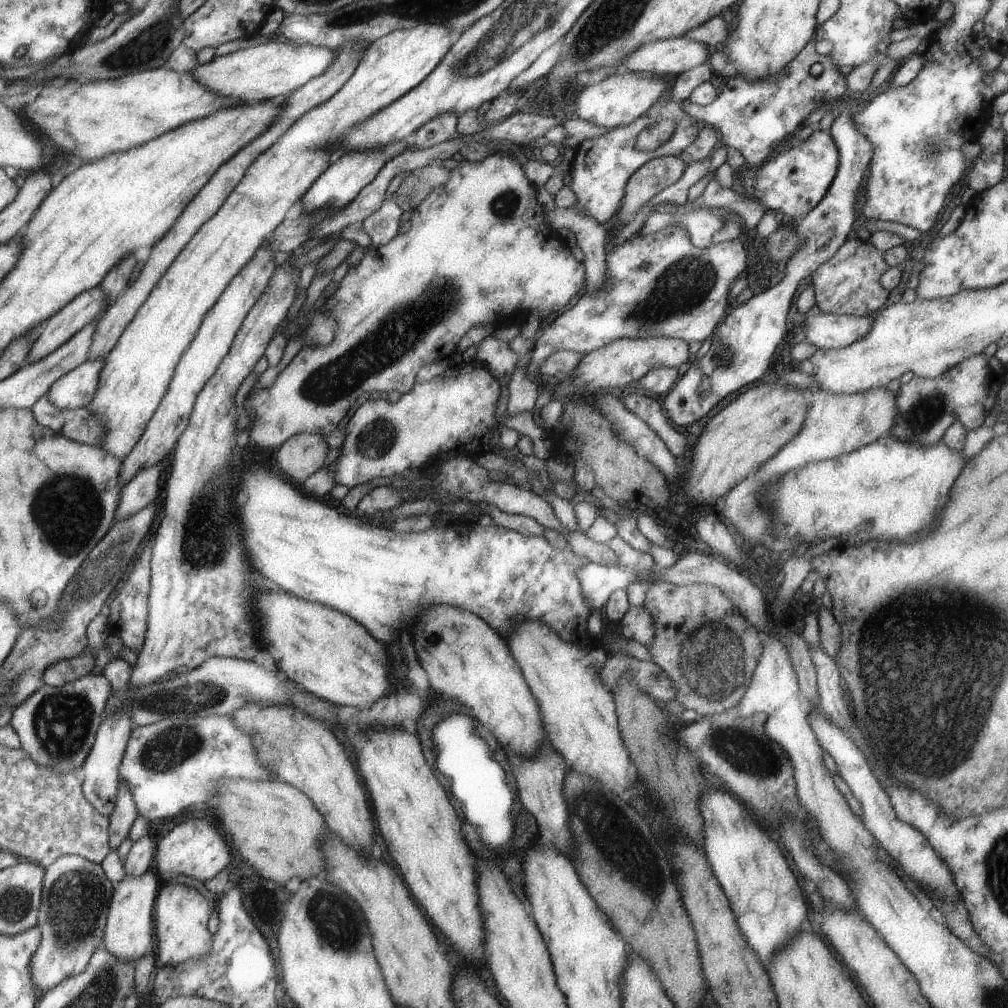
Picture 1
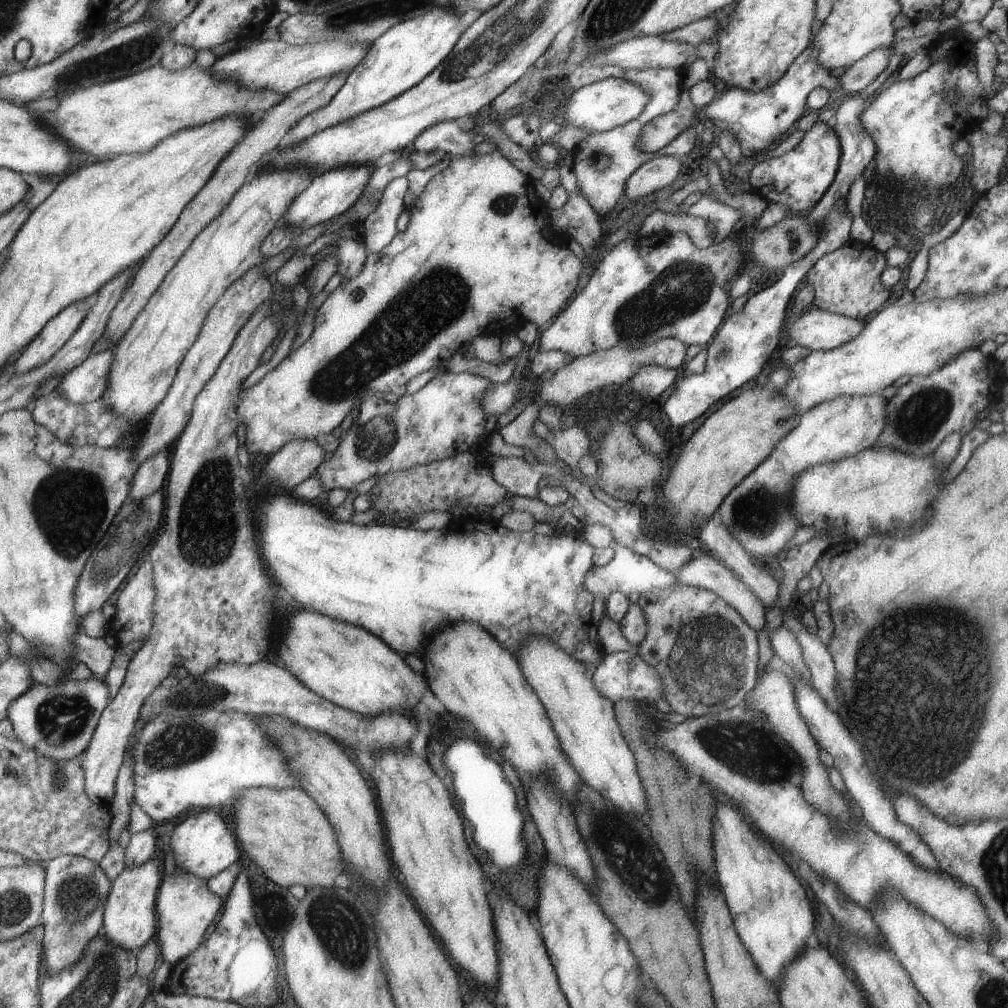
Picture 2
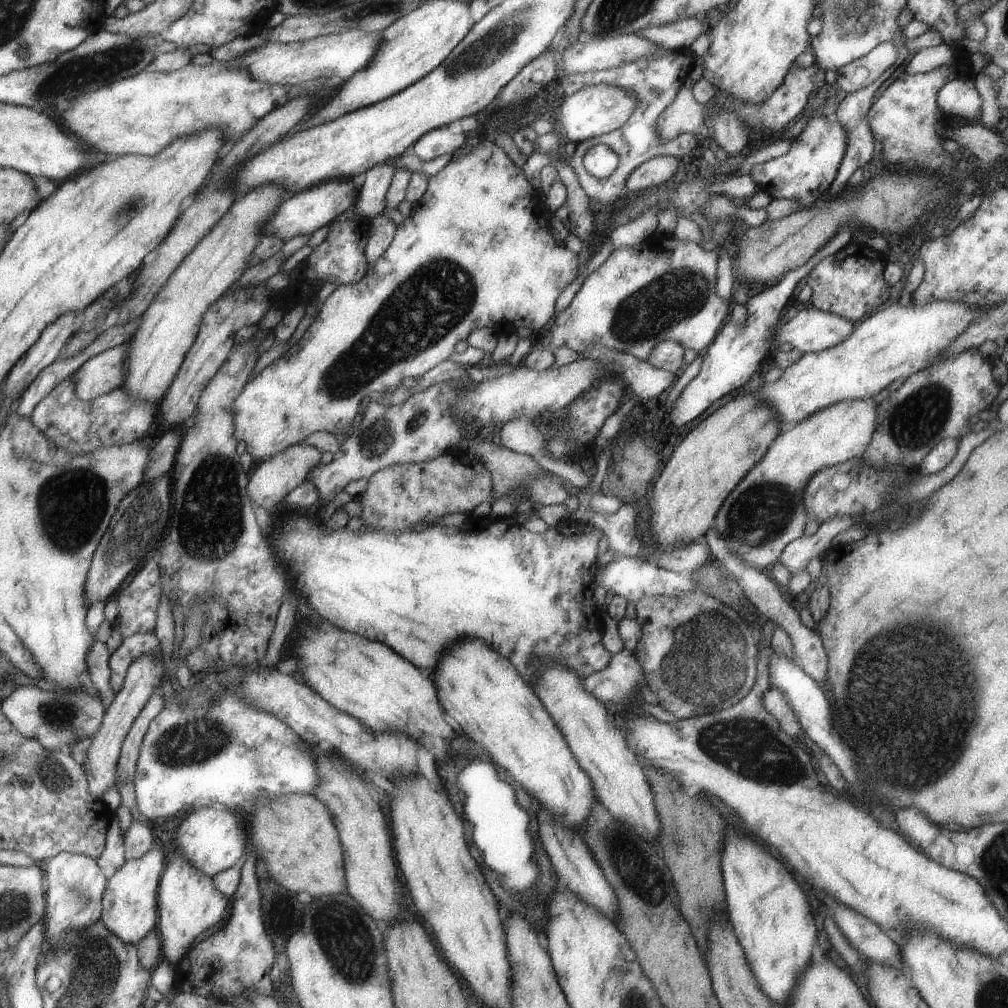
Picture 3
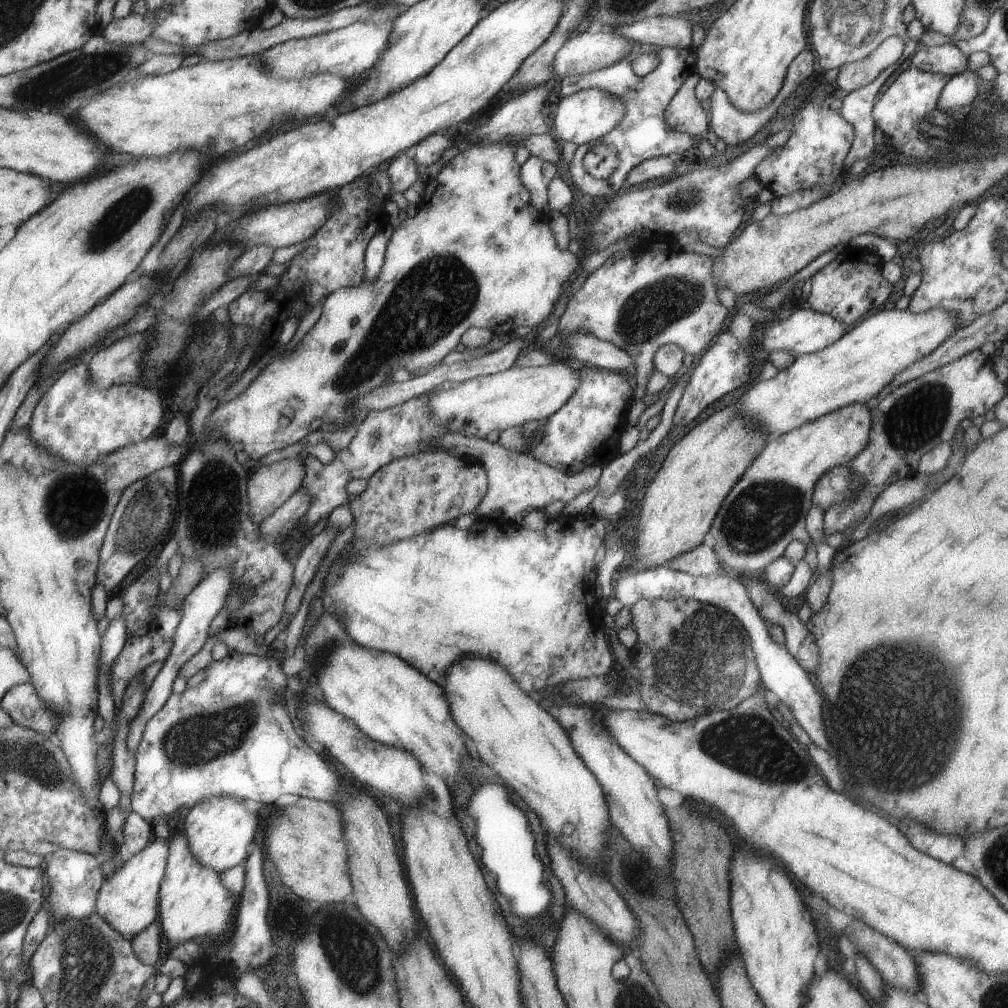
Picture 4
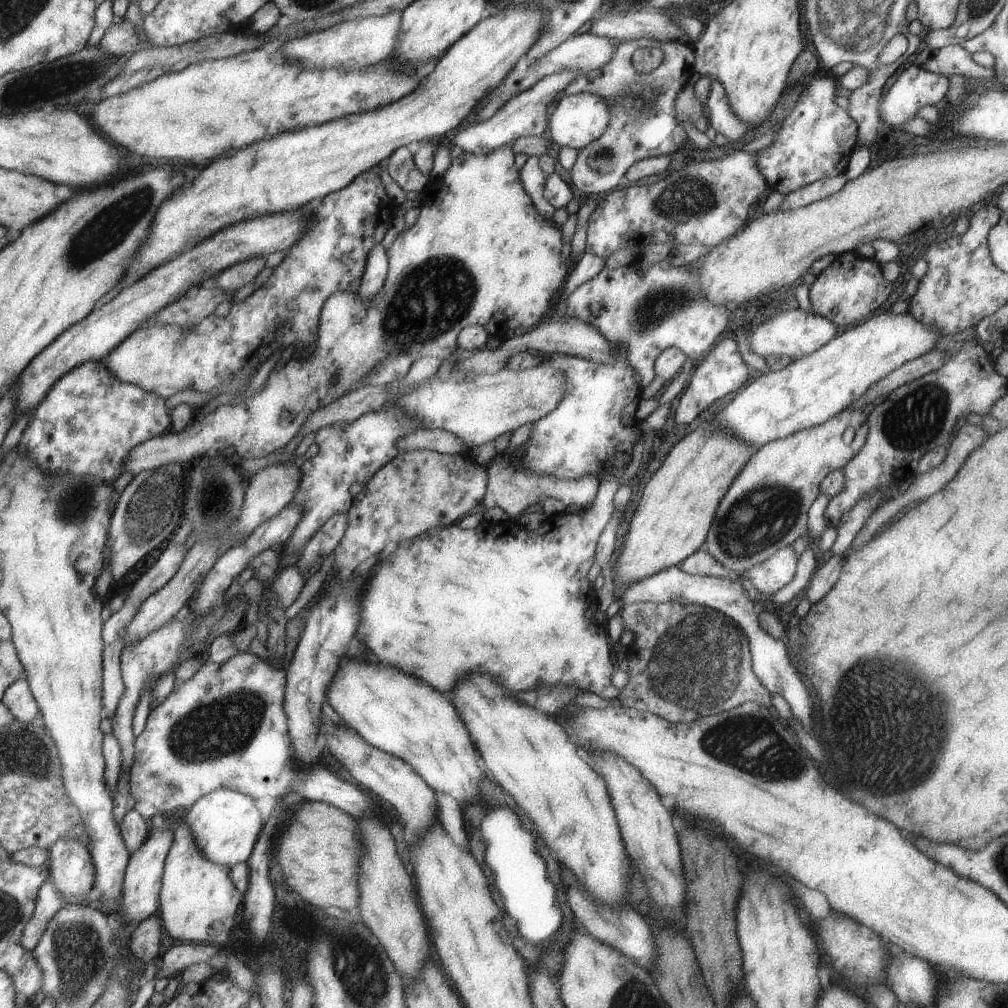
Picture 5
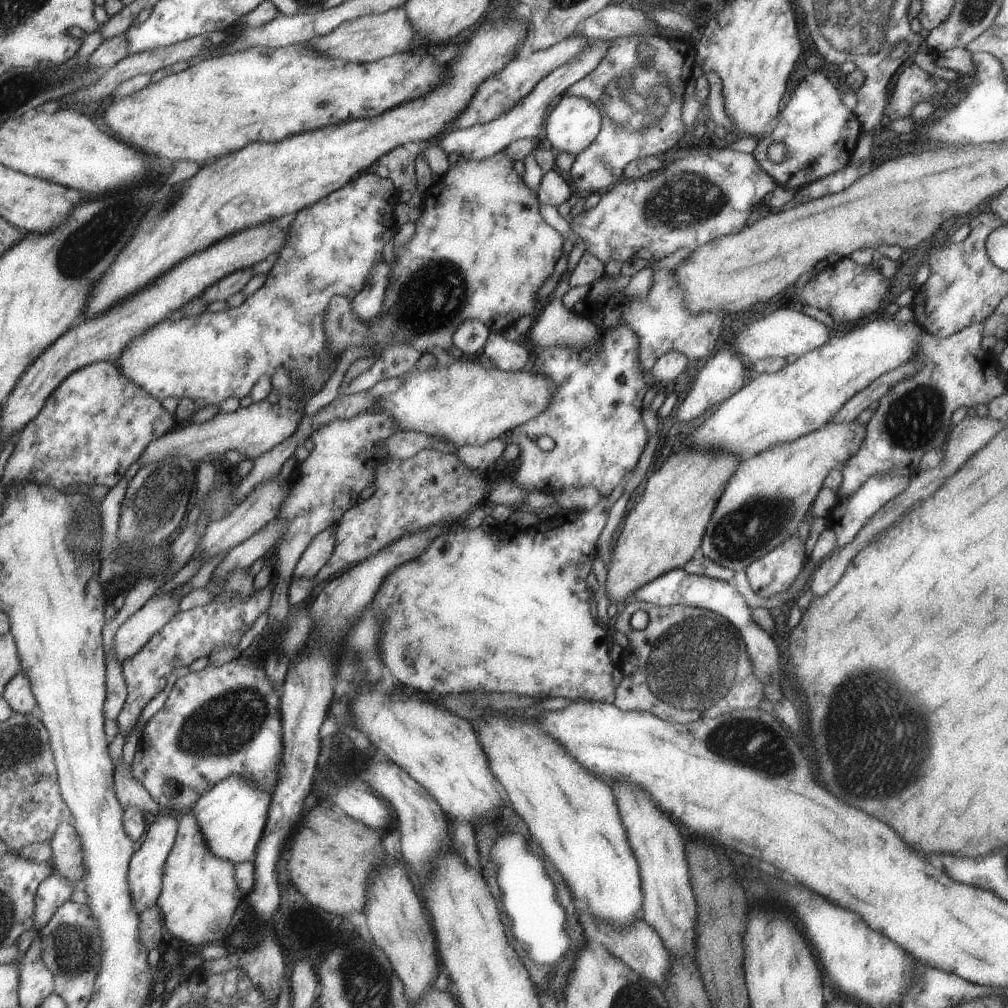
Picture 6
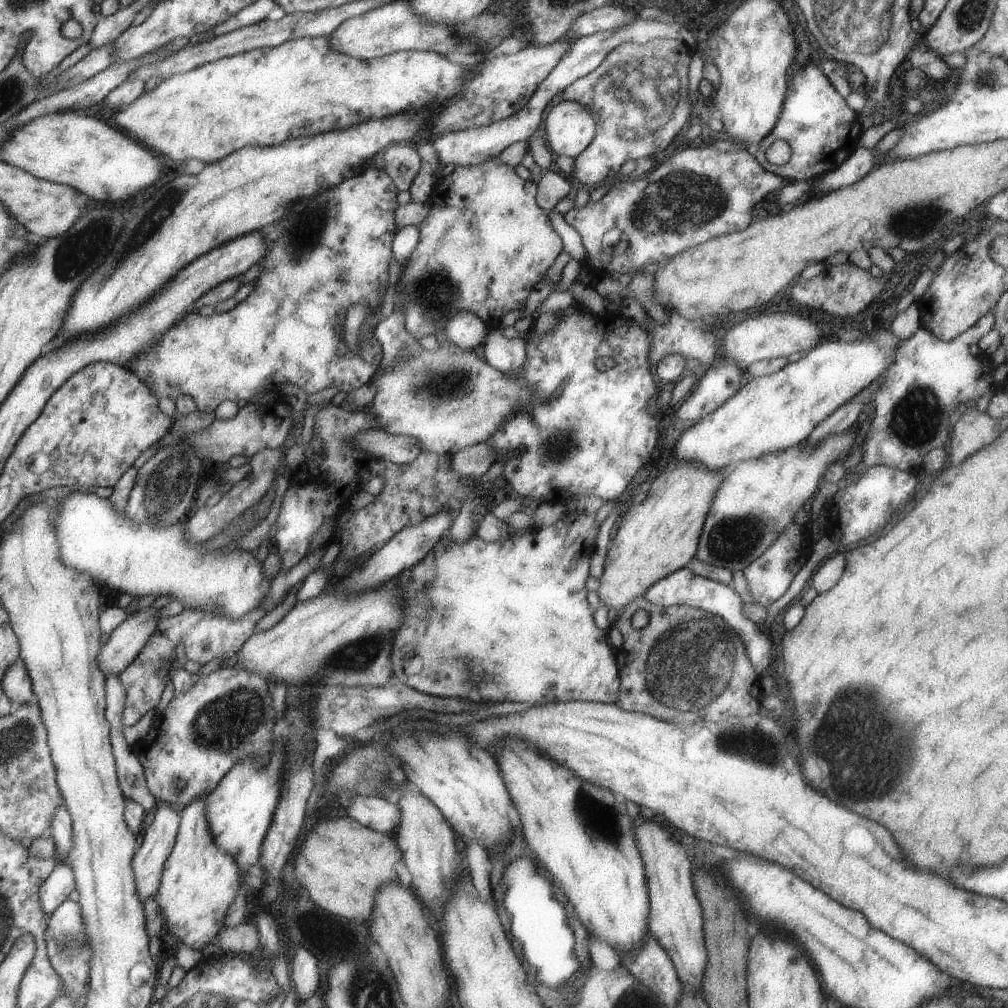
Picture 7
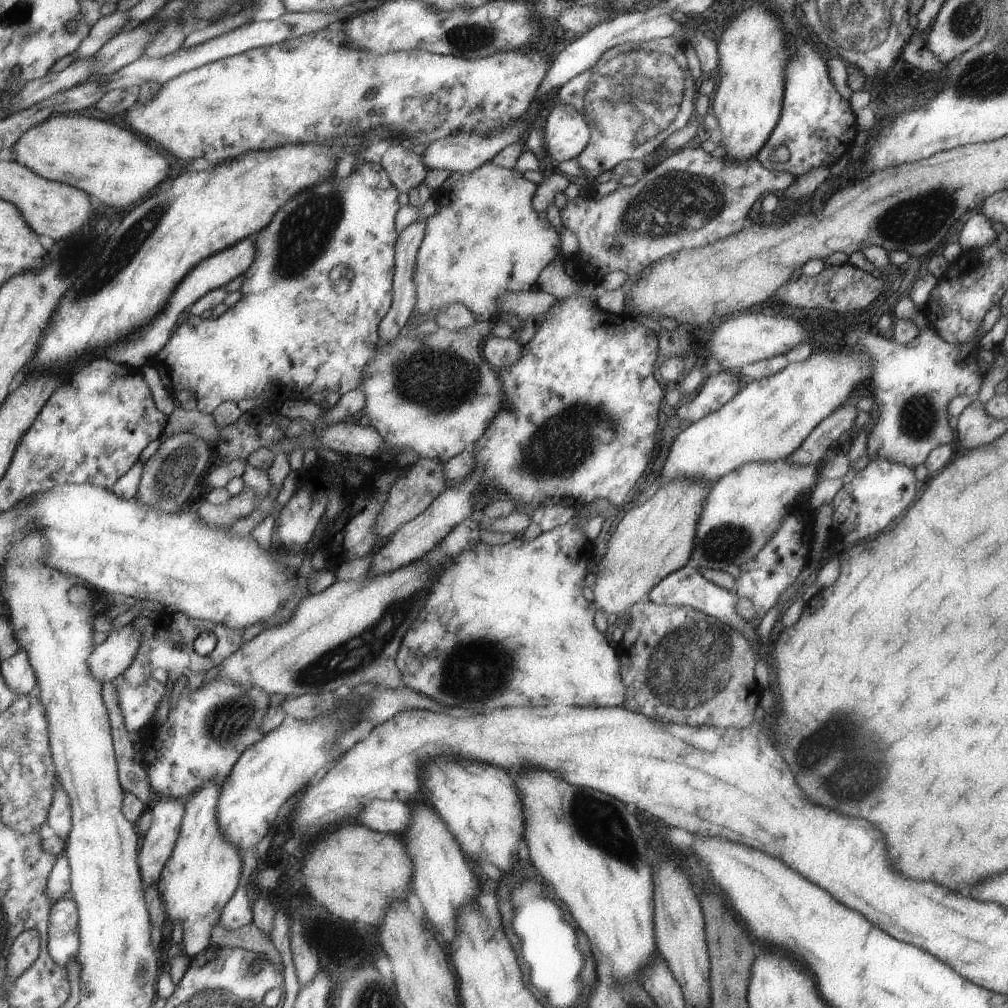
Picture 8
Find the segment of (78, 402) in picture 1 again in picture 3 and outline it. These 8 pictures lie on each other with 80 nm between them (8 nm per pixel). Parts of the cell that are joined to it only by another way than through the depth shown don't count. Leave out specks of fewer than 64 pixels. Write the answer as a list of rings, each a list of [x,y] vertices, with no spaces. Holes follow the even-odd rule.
[[[127,342],[119,344],[119,346],[109,348],[92,356],[85,361],[85,364],[81,364],[81,368],[73,373],[74,390],[79,400],[91,400],[99,395],[111,392],[123,384],[125,366],[127,366],[127,350],[129,350],[127,346],[129,346]]]

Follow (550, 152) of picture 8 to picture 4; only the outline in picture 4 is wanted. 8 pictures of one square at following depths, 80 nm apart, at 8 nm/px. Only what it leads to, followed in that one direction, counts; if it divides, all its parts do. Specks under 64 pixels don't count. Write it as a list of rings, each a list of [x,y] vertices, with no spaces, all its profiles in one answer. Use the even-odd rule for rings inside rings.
[[[599,88],[583,89],[567,97],[561,97],[553,118],[550,133],[557,142],[569,142],[579,147],[593,140],[601,139],[607,132],[617,127],[617,122],[623,119],[625,106],[621,98],[607,94]]]

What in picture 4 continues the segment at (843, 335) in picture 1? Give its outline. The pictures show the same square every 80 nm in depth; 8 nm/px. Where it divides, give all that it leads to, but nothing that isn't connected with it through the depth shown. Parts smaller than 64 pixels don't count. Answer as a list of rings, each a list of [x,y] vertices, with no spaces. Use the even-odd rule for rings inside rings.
[[[801,308],[795,310],[786,319],[780,320],[777,324],[771,324],[757,332],[757,340],[763,350],[768,352],[790,352],[796,355],[805,355],[817,352],[833,344],[843,336],[847,328],[831,316],[815,312],[812,309]]]

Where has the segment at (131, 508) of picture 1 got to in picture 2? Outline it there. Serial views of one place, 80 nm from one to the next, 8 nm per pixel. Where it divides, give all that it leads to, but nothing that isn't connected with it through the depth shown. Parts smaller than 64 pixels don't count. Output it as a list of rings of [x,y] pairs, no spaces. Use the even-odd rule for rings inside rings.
[[[167,446],[141,462],[141,465],[135,470],[135,474],[133,474],[127,501],[141,500],[143,496],[149,496],[149,494],[163,488],[163,480],[169,472],[167,470],[169,470],[171,464],[166,455]]]

